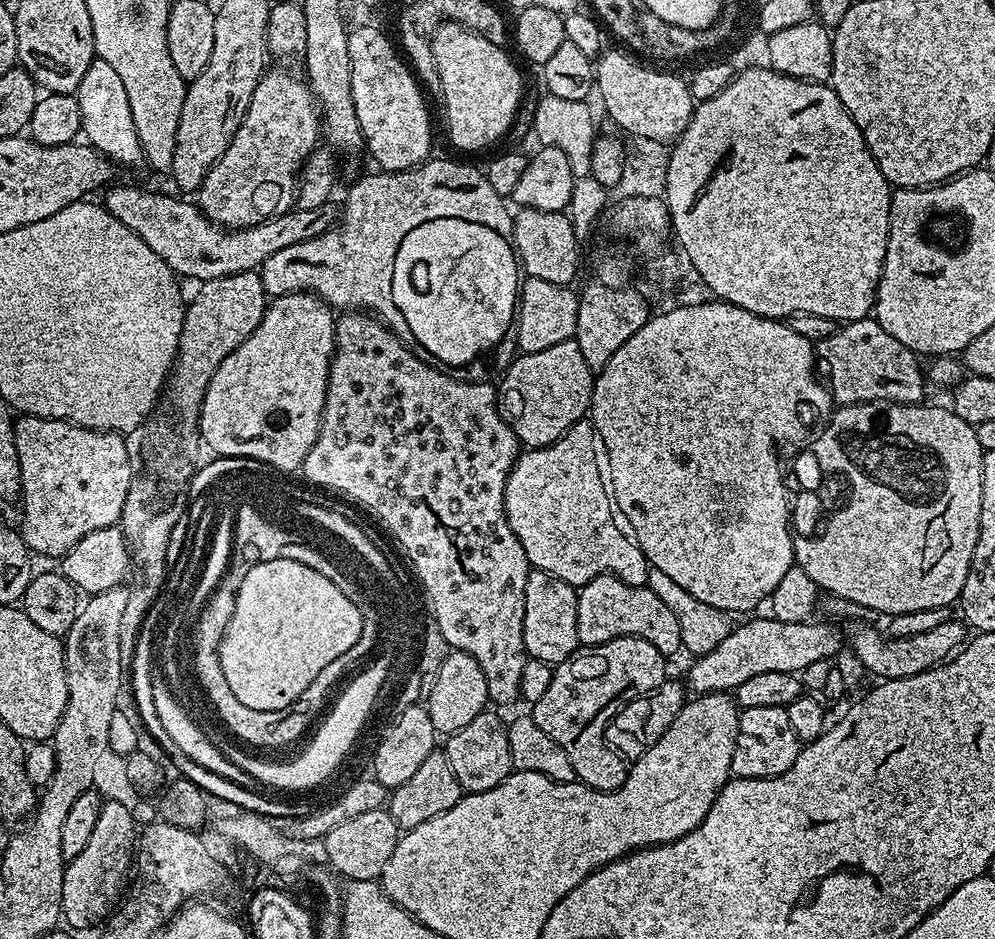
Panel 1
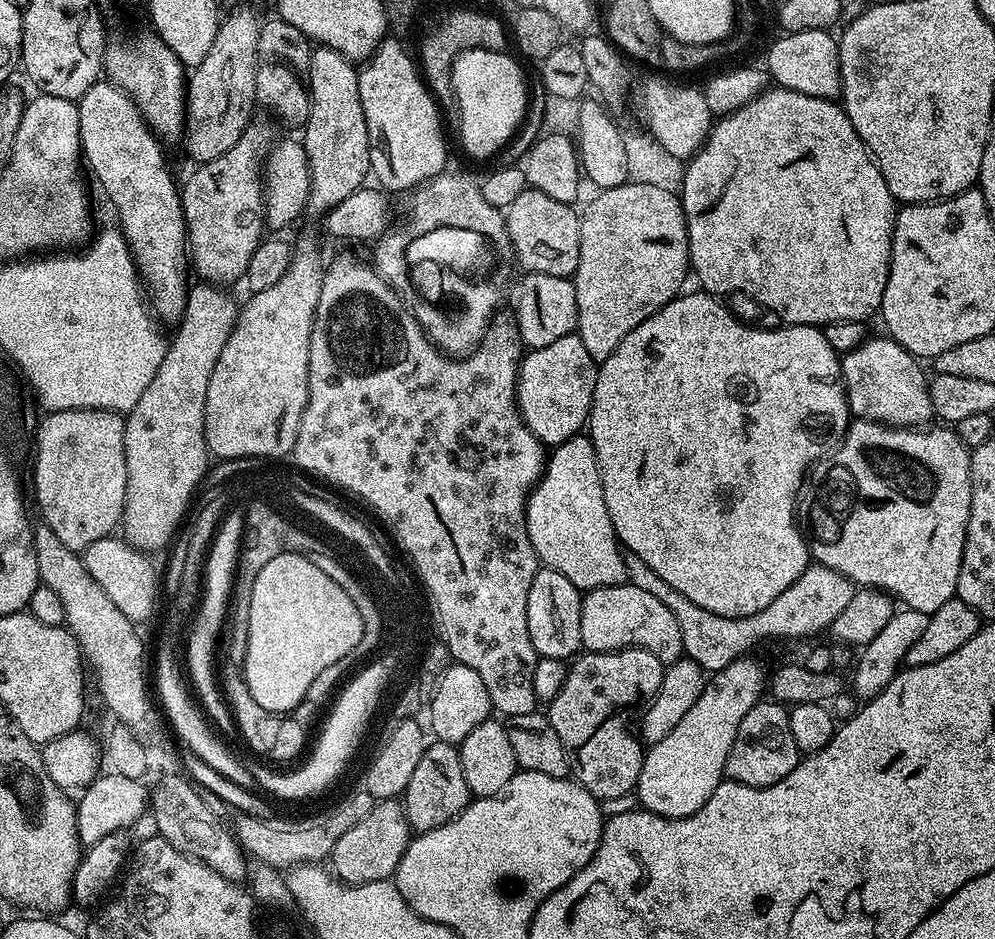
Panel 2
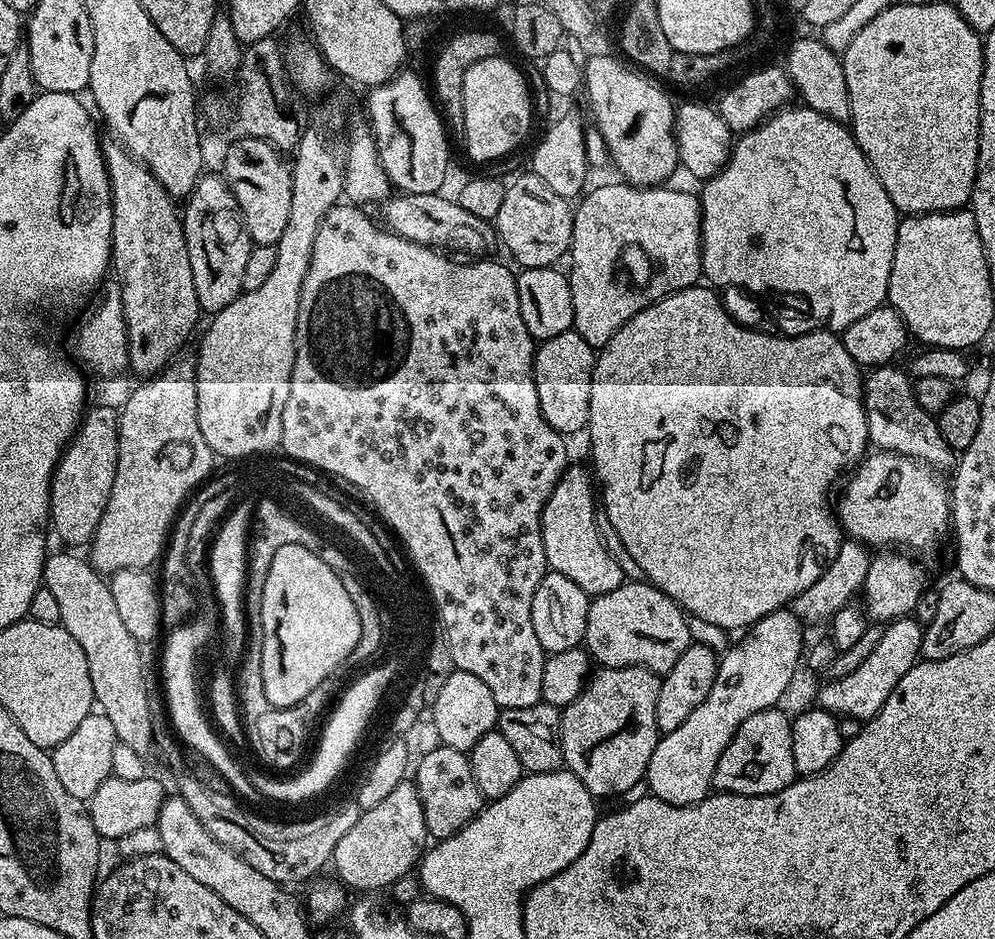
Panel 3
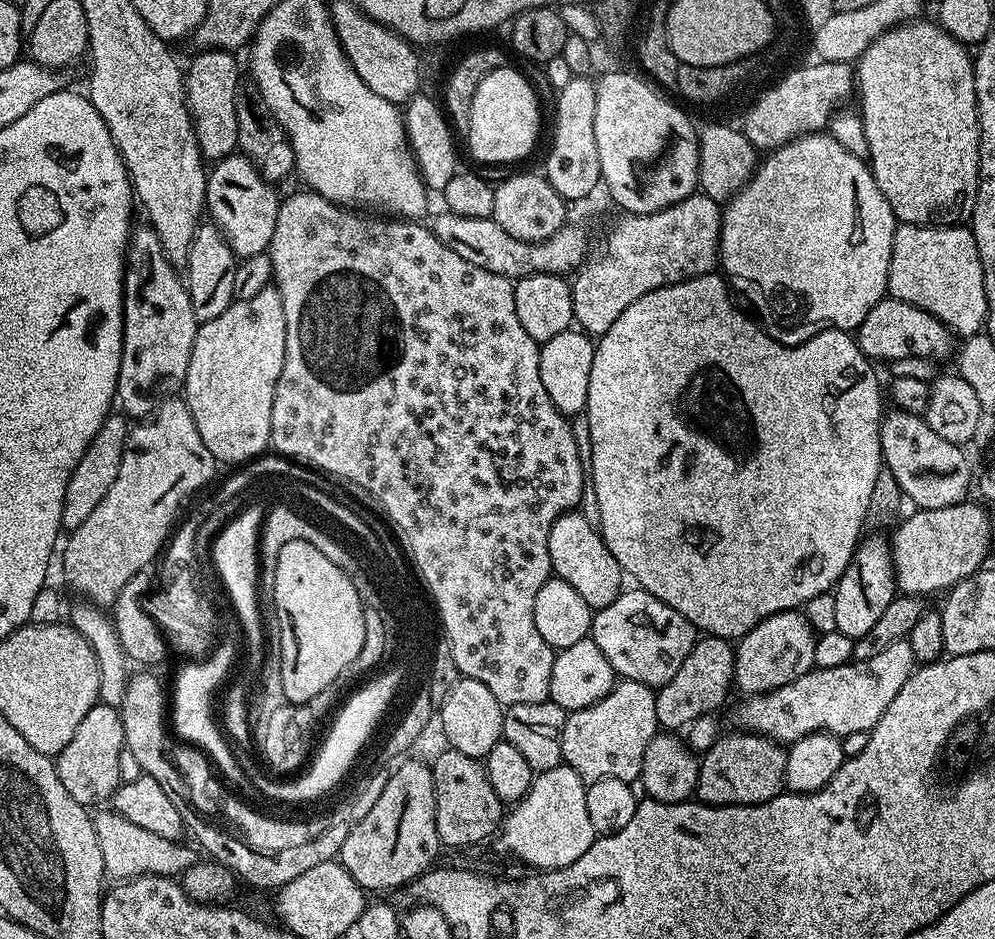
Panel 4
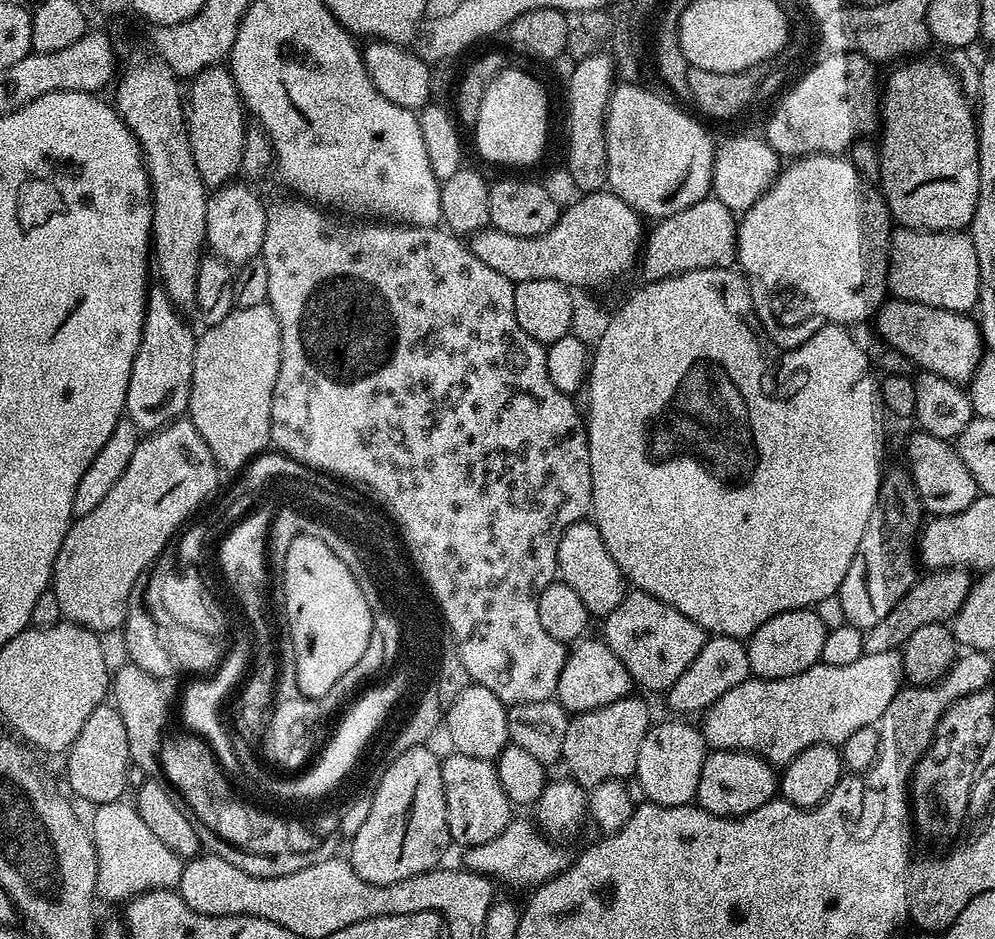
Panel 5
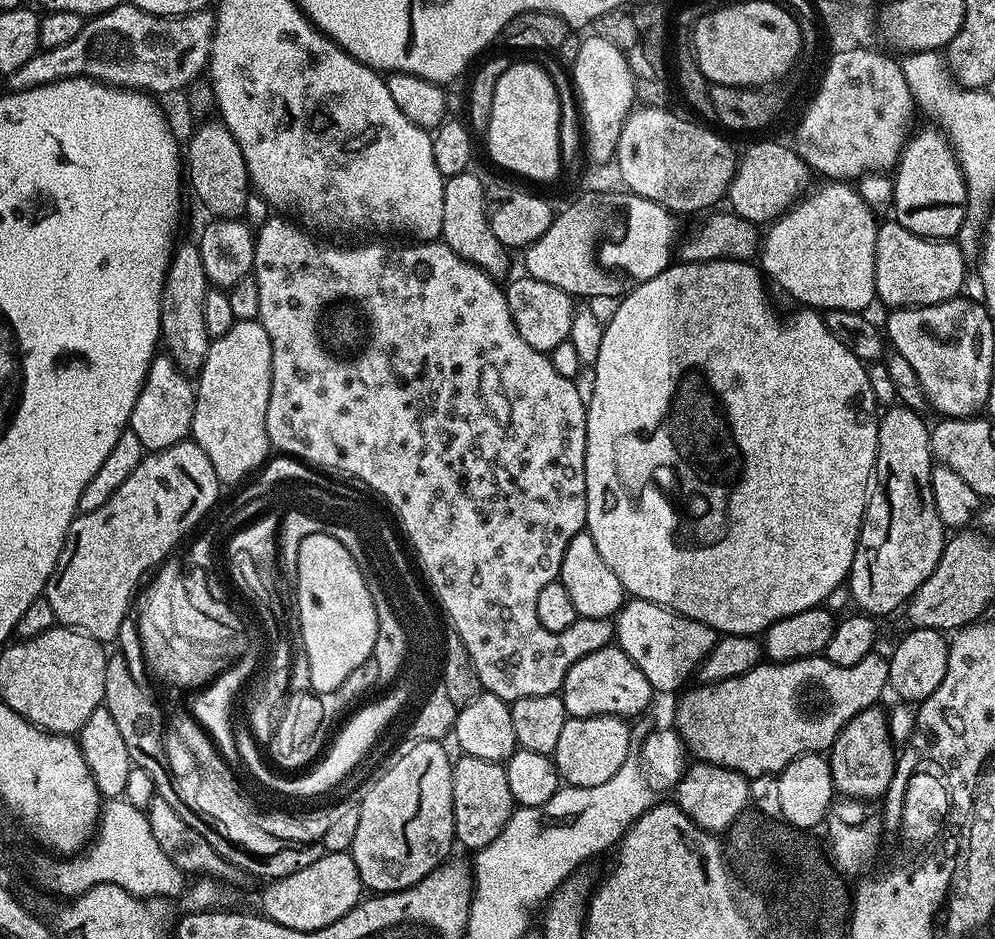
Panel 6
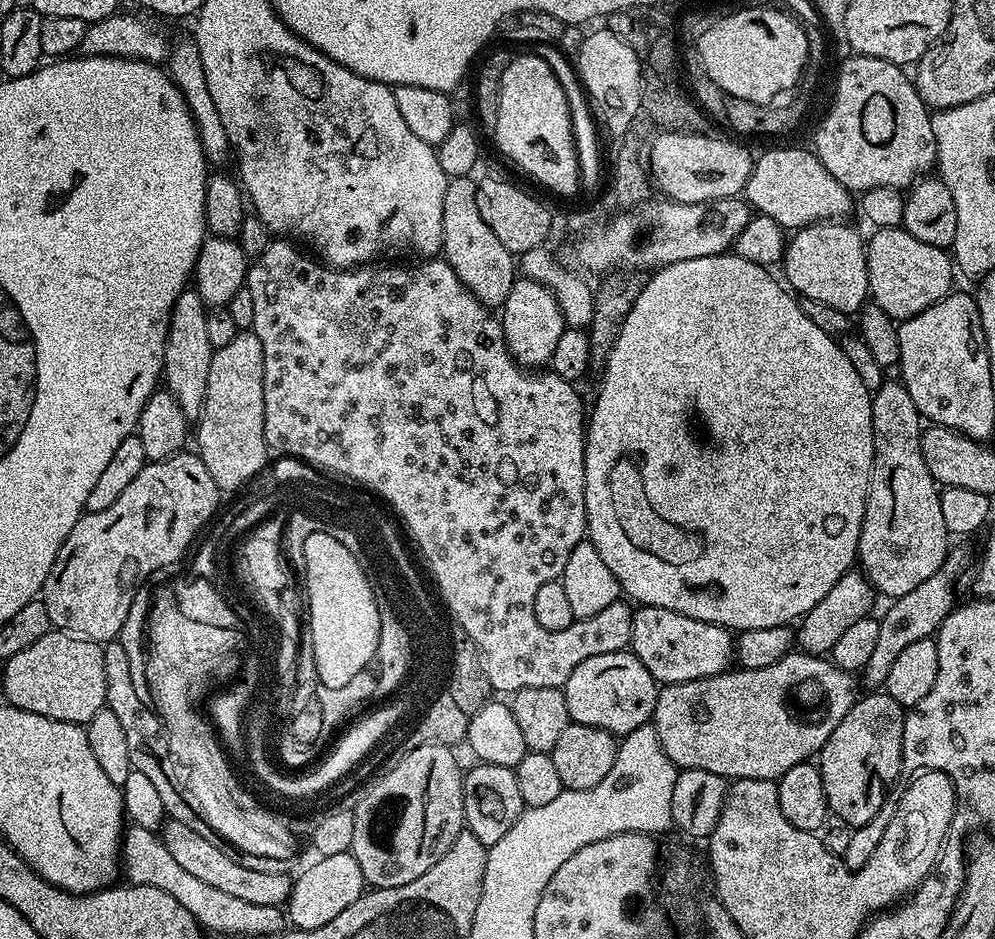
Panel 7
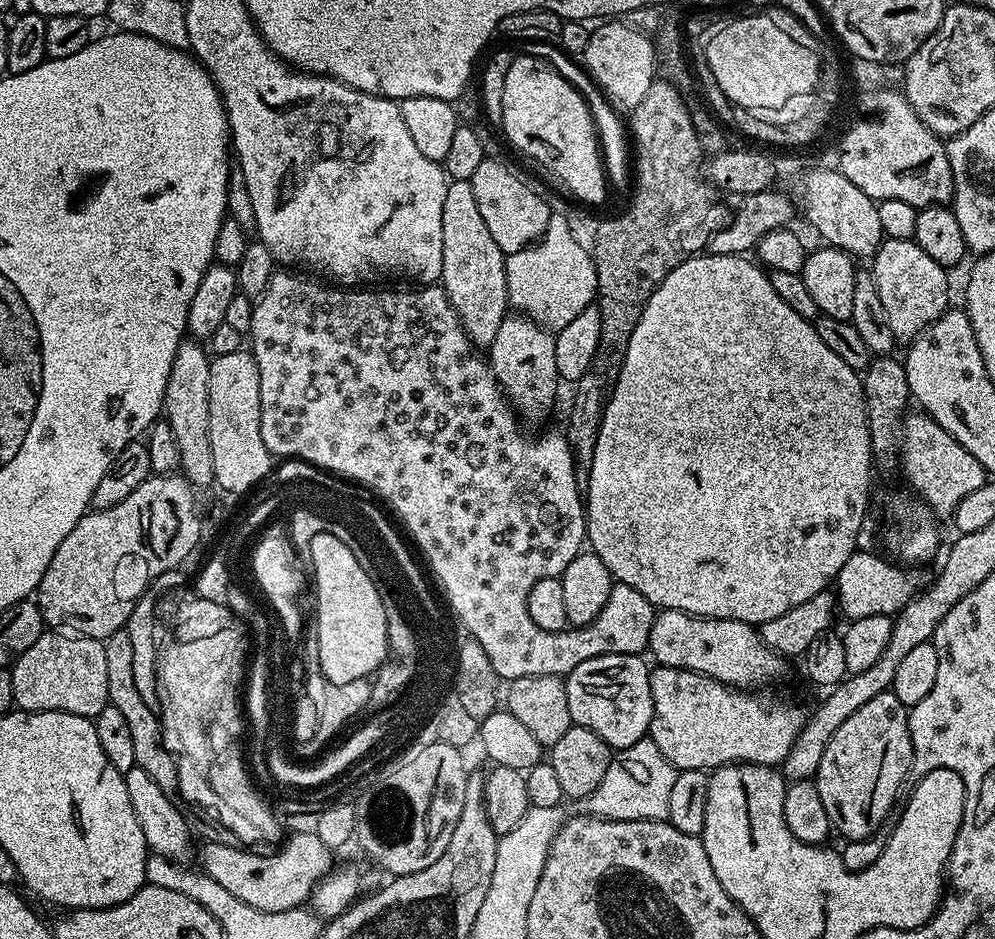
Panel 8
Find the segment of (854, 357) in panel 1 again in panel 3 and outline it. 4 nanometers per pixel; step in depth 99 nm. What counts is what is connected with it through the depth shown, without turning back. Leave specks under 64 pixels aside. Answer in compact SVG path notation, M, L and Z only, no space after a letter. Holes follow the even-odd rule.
M877 366L867 373L864 381L864 409L869 441L881 452L897 452L911 460L921 460L937 470L951 469L954 450L942 438L940 425L933 413L918 404L914 380L897 366Z

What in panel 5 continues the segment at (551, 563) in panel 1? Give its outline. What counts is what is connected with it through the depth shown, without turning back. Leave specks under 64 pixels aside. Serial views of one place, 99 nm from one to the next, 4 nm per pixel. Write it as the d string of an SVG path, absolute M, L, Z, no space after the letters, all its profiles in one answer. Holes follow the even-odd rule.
M582 519L571 524L562 534L558 542L557 568L559 579L578 598L582 598L582 606L593 617L603 618L611 614L624 600L626 595L626 577L624 571L610 558L610 550L606 550L606 542L602 542L602 534L595 523Z

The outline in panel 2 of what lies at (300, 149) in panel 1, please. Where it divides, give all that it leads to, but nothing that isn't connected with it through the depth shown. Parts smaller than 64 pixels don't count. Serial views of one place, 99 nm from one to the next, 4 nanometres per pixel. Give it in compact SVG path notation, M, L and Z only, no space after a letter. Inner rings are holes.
M253 119L248 128L218 158L193 167L192 177L183 181L180 188L180 201L184 211L184 221L188 231L188 250L190 264L201 281L217 286L232 286L235 280L243 281L248 275L250 258L254 258L254 250L258 250L260 241L266 236L266 221L264 218L264 185L262 183L262 165L274 147L272 128L264 120Z

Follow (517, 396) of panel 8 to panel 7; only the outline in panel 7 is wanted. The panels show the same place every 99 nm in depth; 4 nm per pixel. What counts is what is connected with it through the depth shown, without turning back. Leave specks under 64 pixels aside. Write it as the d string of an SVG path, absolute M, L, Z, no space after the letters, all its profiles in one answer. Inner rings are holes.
M531 278L516 279L499 317L504 341L517 364L529 370L543 369L551 361L566 327L562 310L548 286Z

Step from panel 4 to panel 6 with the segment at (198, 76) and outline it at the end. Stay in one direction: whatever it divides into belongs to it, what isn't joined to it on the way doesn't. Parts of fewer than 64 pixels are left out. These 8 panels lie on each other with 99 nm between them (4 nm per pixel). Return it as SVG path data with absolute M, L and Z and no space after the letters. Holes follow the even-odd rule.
M219 119L208 120L192 137L186 140L186 184L196 191L200 204L209 212L209 217L232 220L243 213L246 198L250 191L250 181L246 170L246 158L242 158L242 150L238 142L234 142L234 134Z

